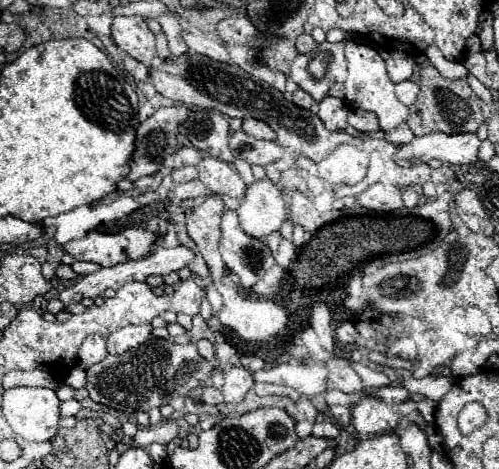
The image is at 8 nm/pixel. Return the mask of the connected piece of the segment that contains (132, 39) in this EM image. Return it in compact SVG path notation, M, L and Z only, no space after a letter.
M113 17L111 35L115 43L141 63L149 63L155 55L155 37L143 17Z

